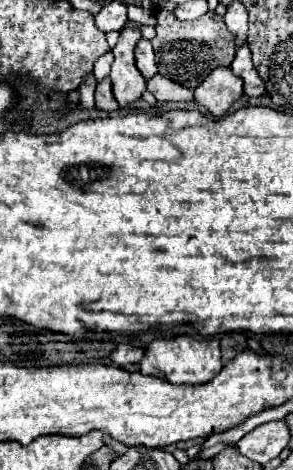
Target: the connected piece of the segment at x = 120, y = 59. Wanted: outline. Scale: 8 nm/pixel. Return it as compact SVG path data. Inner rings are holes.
M122 28L118 44L112 48L114 64L112 64L112 90L114 98L122 108L136 102L146 90L146 80L134 64L134 46L140 40L140 34L130 28Z

